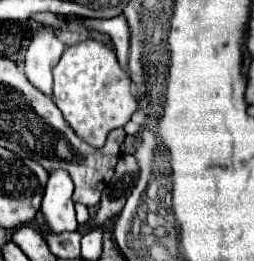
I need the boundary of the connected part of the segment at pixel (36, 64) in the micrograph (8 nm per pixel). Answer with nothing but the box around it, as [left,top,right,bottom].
[26,25,64,93]

